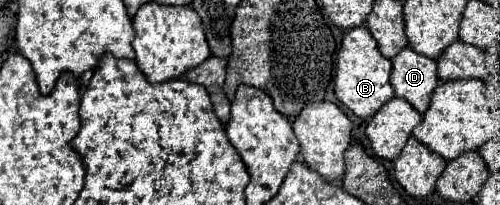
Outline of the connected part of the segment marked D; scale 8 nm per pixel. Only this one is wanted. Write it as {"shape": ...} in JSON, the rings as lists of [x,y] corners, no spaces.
{"shape":[[[406,46],[392,58],[390,82],[396,96],[408,100],[422,114],[430,104],[432,90],[438,86],[436,62]]]}

